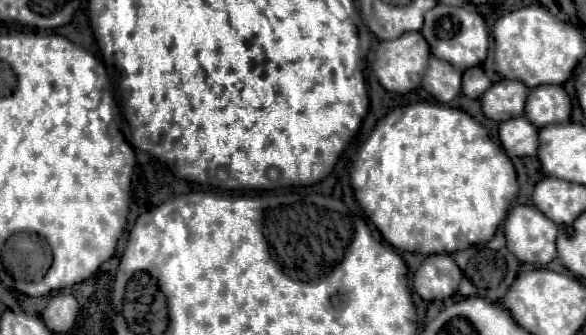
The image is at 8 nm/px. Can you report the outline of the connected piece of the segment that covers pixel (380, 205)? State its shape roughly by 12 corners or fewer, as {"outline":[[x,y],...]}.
{"outline":[[462,109],[378,121],[351,185],[400,251],[494,237],[512,161]]}

